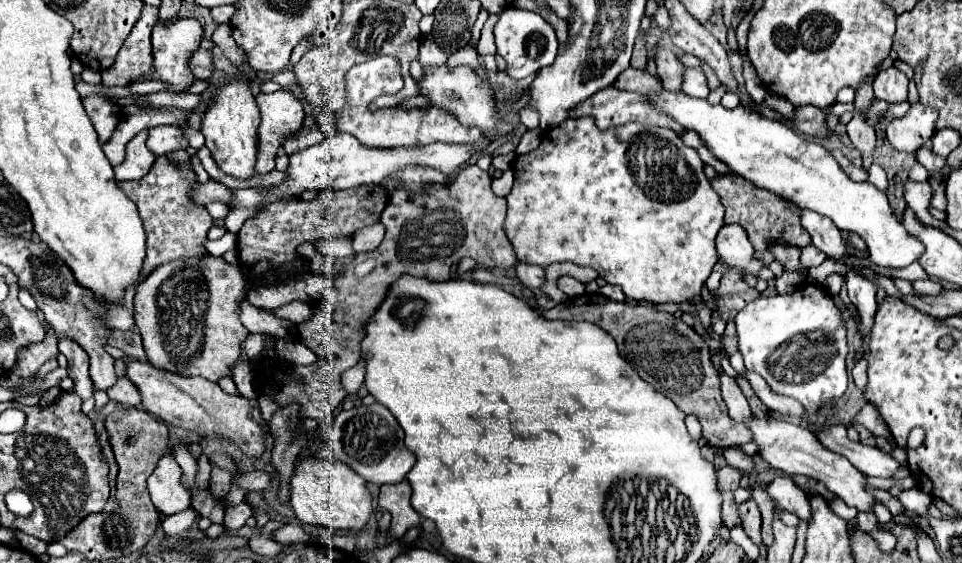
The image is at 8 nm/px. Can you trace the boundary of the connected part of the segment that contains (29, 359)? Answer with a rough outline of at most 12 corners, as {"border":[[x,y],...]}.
{"border":[[45,326],[41,344],[21,350],[13,374],[31,378],[57,356],[55,330]]}

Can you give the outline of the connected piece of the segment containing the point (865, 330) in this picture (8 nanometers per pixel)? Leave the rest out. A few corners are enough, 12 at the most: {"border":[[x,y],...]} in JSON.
{"border":[[855,270],[847,272],[849,300],[859,312],[865,338],[877,310],[877,286]]}

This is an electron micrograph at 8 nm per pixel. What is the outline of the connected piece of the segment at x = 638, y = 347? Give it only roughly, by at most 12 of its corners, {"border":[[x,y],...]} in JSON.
{"border":[[597,294],[547,320],[595,322],[713,448],[753,434],[727,414],[697,330],[673,314]]}

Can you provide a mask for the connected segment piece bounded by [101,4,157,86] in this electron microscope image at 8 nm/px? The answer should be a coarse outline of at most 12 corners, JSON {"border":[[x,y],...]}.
{"border":[[143,4],[105,86],[127,86],[151,70],[157,6]]}

